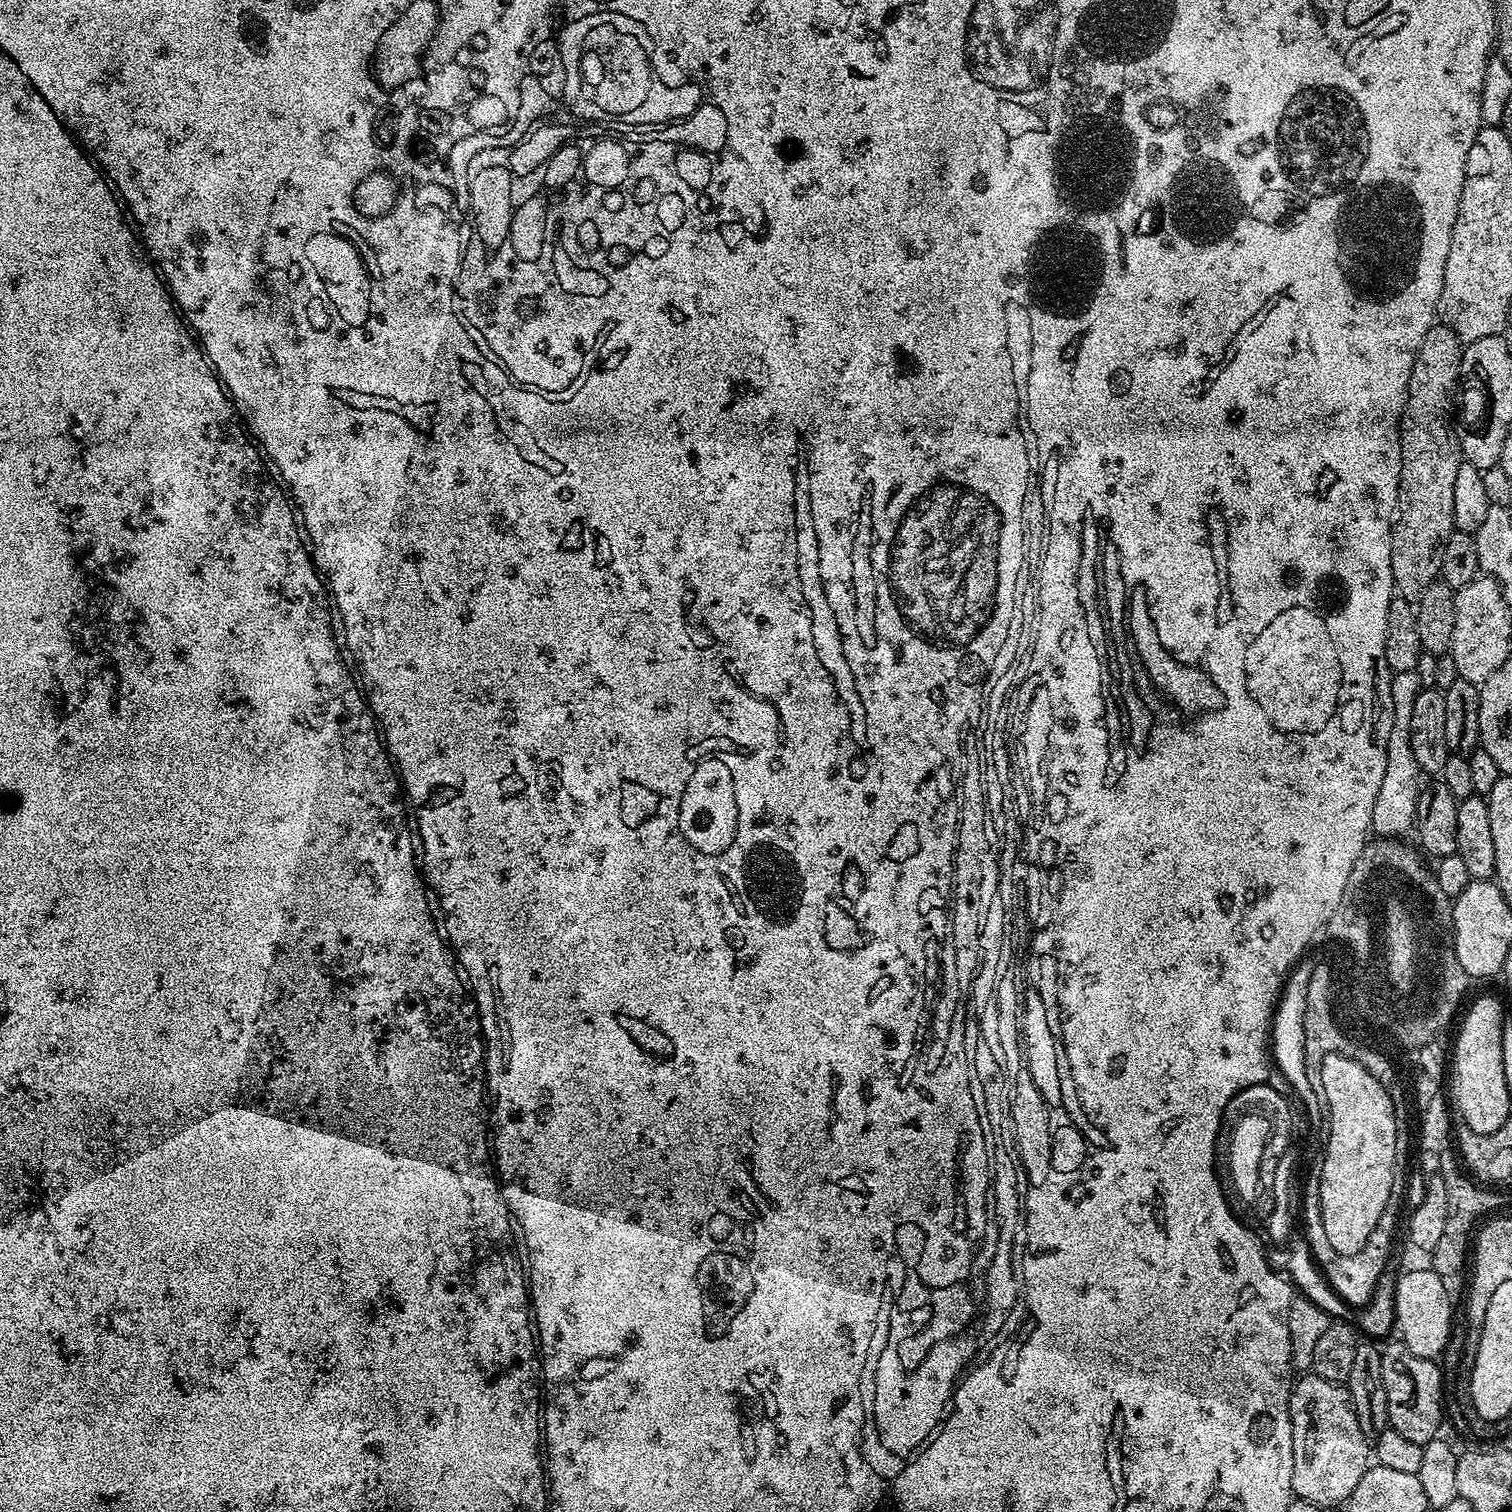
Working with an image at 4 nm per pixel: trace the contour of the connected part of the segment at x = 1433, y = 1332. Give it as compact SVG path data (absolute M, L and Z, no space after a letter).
M1428 1266L1402 1271L1397 1282L1395 1327L1398 1334L1400 1332L1399 1339L1412 1353L1418 1354L1418 1358L1436 1360L1439 1352L1447 1349L1454 1305L1444 1284L1447 1284L1445 1277Z

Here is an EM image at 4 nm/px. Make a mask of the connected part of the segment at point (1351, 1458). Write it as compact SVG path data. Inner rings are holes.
M1315 1374L1301 1375L1293 1383L1288 1409L1294 1442L1293 1497L1314 1502L1321 1510L1343 1505L1370 1466L1370 1440L1358 1426L1347 1387Z

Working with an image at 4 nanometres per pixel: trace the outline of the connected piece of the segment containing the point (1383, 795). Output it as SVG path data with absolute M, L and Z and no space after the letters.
M1415 671L1398 672L1391 678L1388 696L1392 699L1392 729L1386 739L1386 774L1382 774L1382 786L1378 786L1372 815L1372 832L1380 838L1400 838L1403 832L1413 831L1422 787L1422 773L1418 762L1414 762L1414 750L1410 750L1410 713L1414 711L1414 698L1418 698L1421 690L1420 679Z

